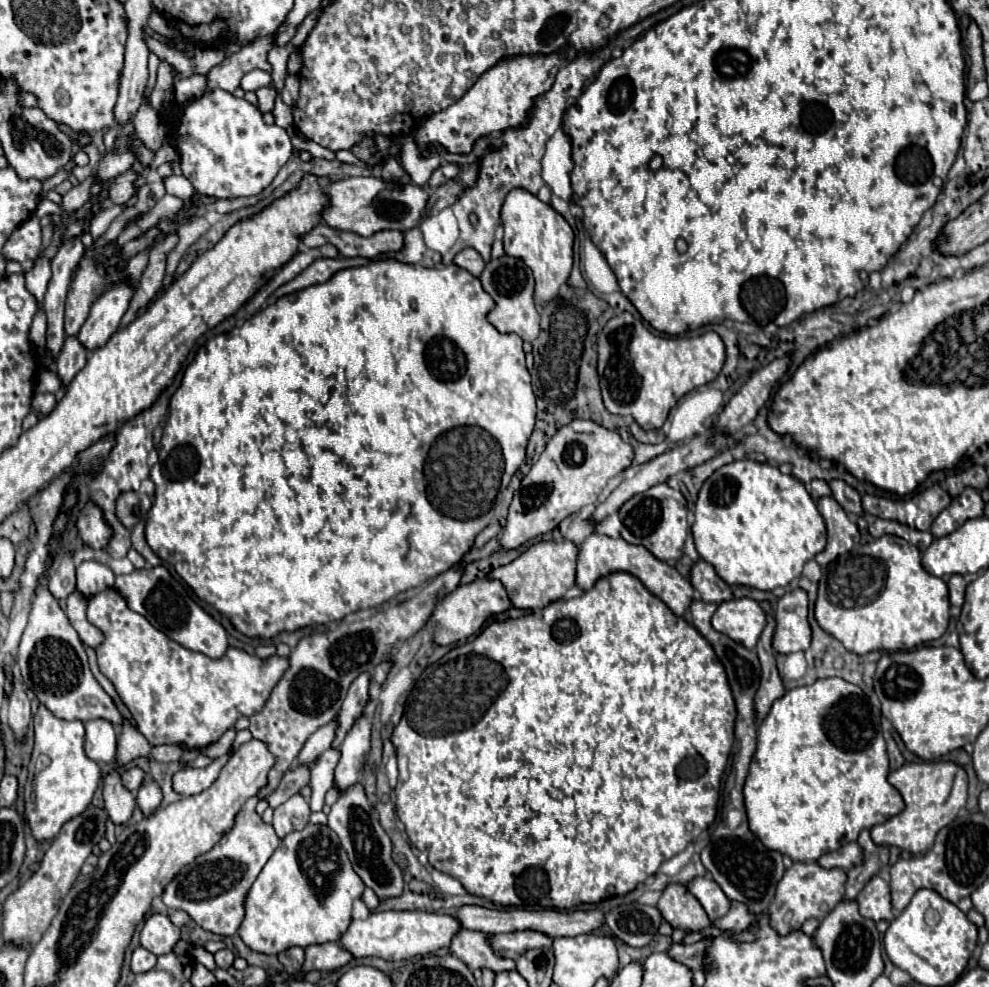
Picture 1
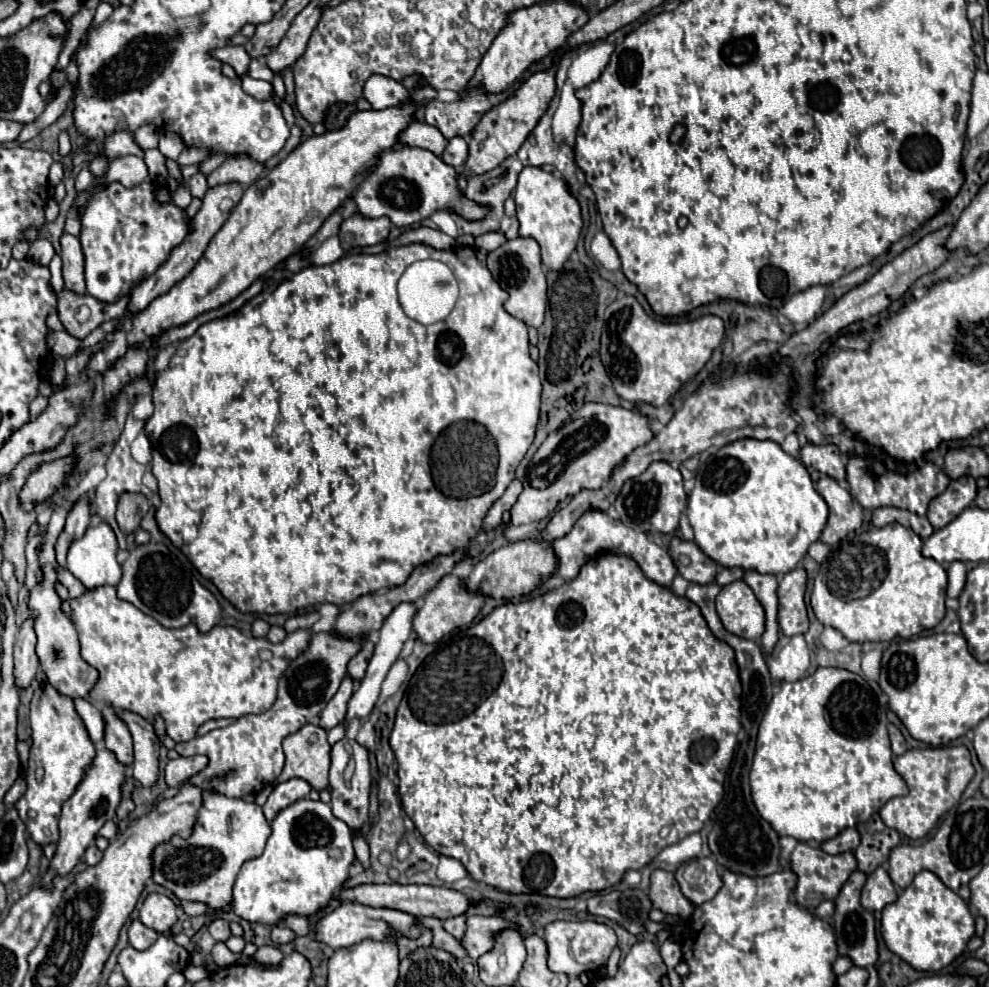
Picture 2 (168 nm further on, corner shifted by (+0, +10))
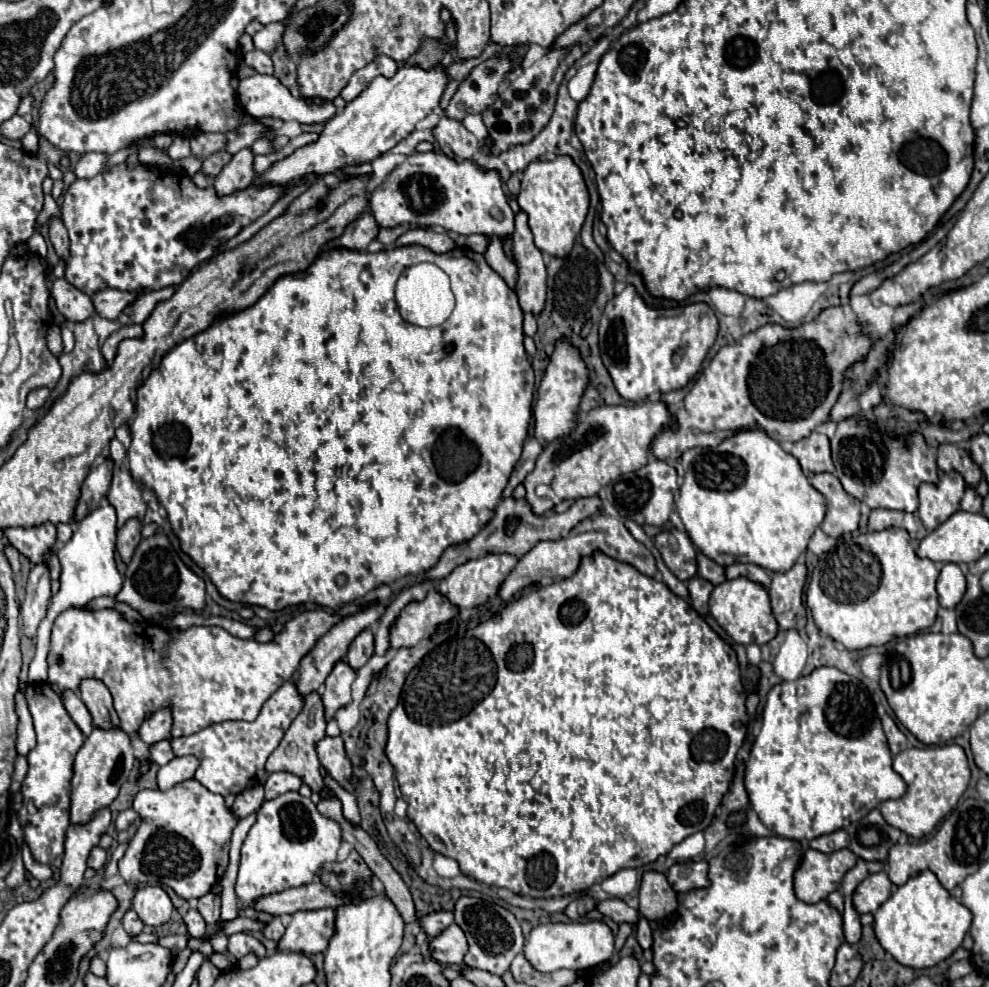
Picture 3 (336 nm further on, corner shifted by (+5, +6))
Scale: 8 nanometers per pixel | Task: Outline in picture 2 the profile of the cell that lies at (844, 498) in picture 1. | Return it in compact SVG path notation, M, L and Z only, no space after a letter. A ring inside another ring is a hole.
M807 444L801 450L801 460L805 464L813 464L813 468L817 468L821 474L831 476L837 482L845 480L845 458L839 452L839 448L833 444L827 446Z

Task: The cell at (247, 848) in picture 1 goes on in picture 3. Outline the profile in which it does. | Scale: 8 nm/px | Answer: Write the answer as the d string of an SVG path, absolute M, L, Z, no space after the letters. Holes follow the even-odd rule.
M192 778L166 792L140 790L134 798L134 810L140 814L142 824L118 862L122 880L132 886L166 884L186 900L210 892L228 866L230 836L236 826L224 798Z

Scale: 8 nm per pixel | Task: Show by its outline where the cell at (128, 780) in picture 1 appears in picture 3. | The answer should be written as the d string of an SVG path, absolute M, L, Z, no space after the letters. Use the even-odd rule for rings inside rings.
M84 678L84 682L80 682L80 686L78 686L78 692L80 692L82 702L90 710L96 726L110 728L110 726L120 724L116 710L112 706L110 690L104 686L104 682L100 682L96 678Z

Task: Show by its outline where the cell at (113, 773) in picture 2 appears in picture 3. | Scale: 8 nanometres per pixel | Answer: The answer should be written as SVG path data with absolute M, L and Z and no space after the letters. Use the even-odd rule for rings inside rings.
M94 726L92 734L86 738L82 748L74 760L74 778L72 778L72 808L70 820L74 824L88 822L96 810L108 806L116 796L120 786L126 782L132 766L134 766L134 750L130 744L130 736L124 734L118 726L114 728L98 728Z

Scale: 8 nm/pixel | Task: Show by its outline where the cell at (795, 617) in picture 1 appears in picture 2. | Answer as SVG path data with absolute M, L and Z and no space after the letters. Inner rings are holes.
M799 566L787 572L777 588L779 596L779 628L785 636L805 634L809 628L807 608L805 608L805 588L807 572Z

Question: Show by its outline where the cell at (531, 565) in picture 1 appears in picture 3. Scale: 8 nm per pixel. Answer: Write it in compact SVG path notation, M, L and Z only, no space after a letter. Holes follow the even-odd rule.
M486 554L484 558L474 558L472 562L466 562L464 566L458 566L456 570L452 570L452 574L448 574L448 580L442 578L436 584L436 592L446 596L450 600L450 604L460 610L482 606L484 602L488 602L490 598L496 596L500 584L510 574L510 570L516 566L516 562L518 562L518 558L512 554Z

